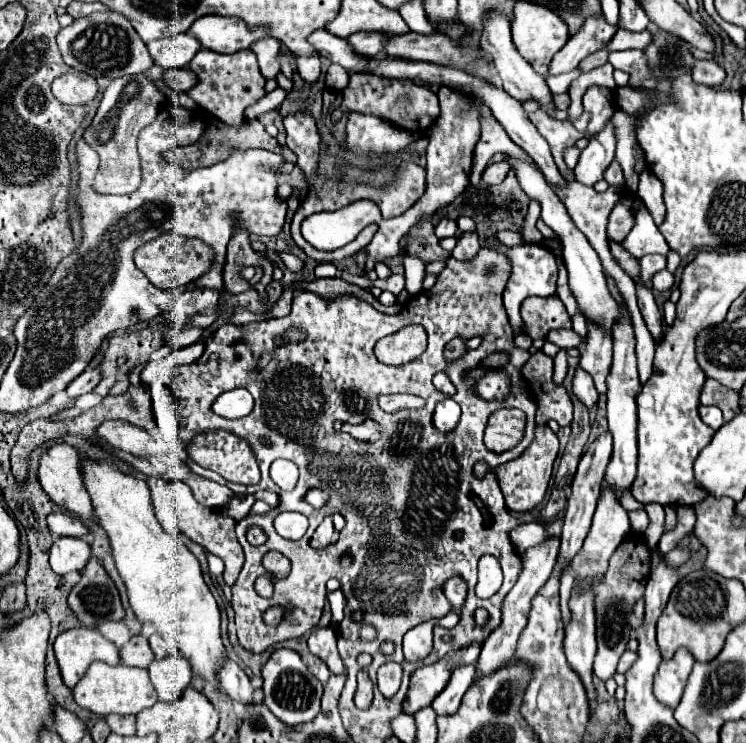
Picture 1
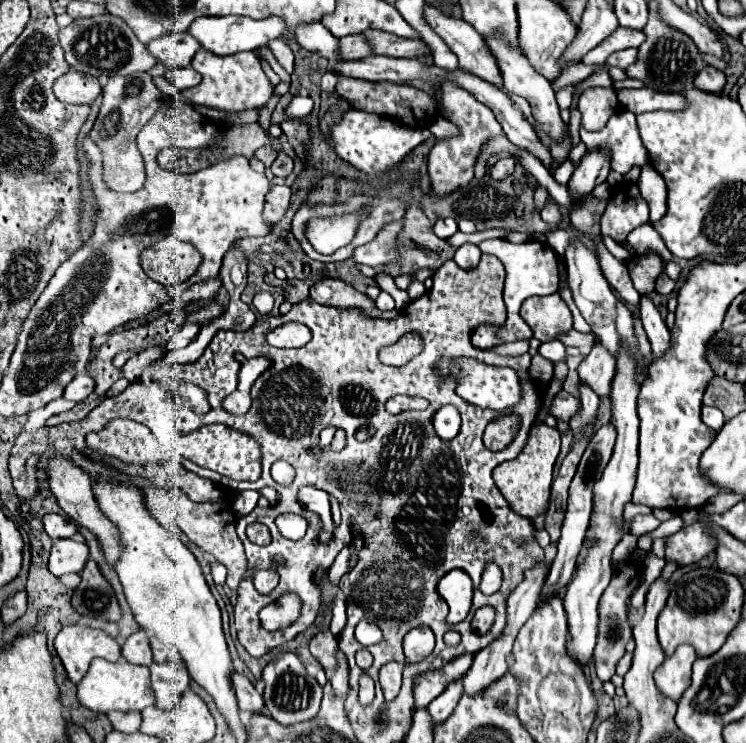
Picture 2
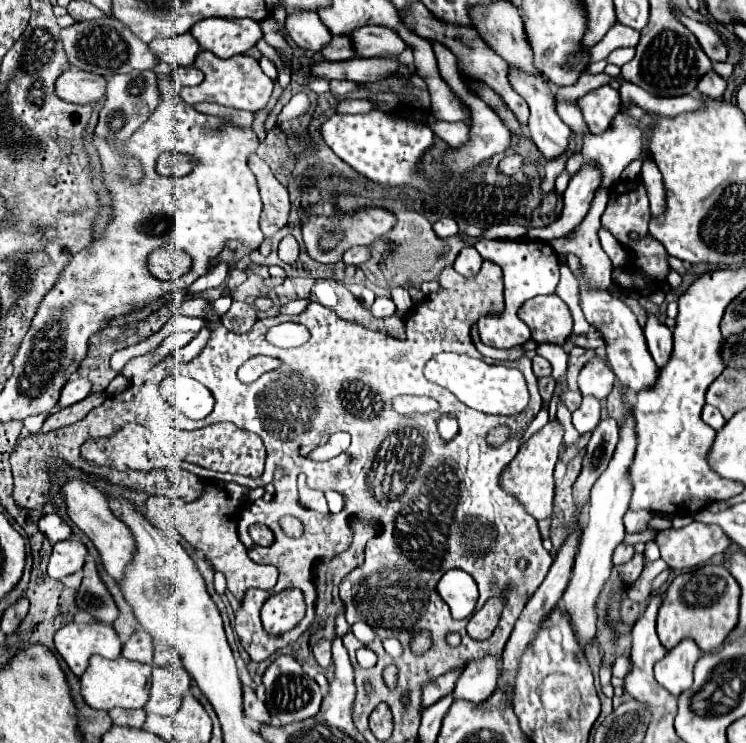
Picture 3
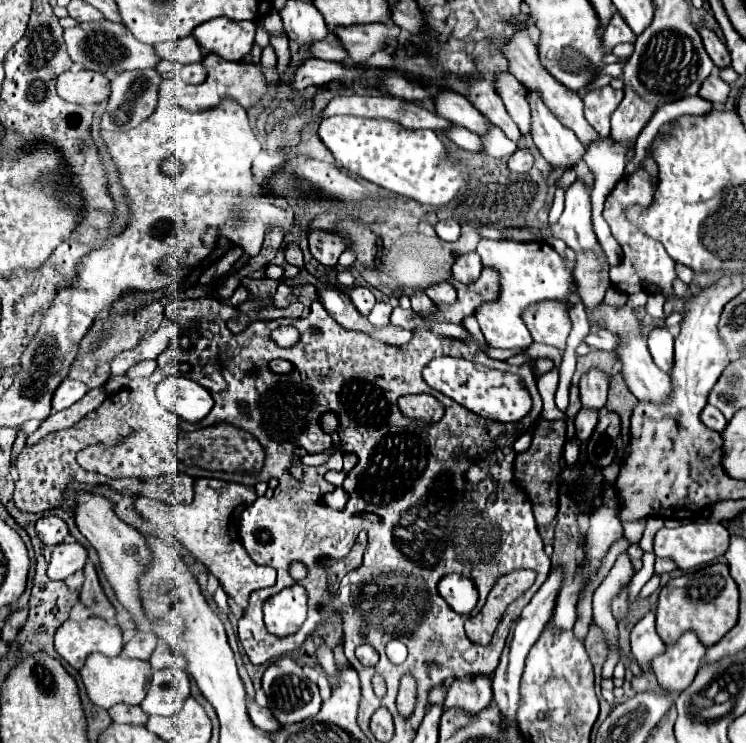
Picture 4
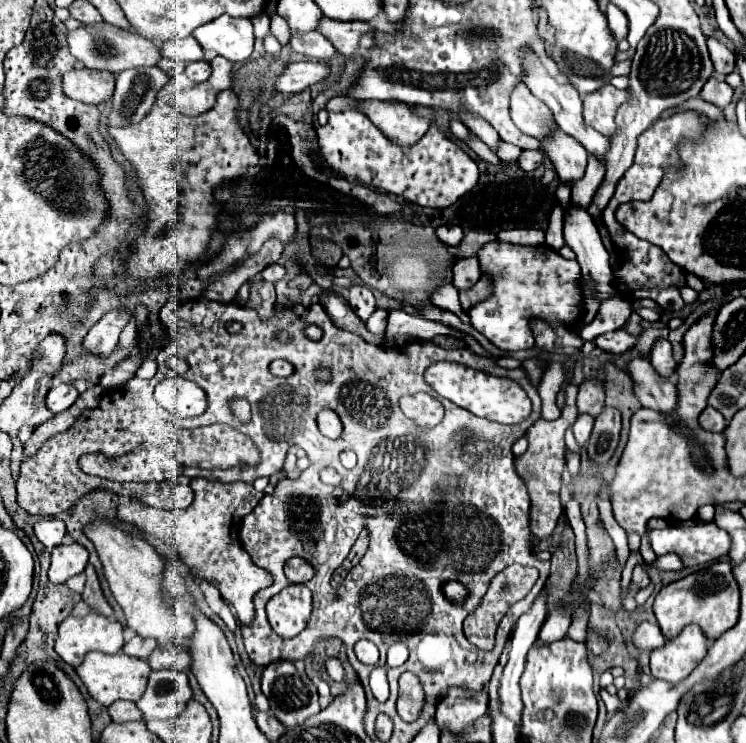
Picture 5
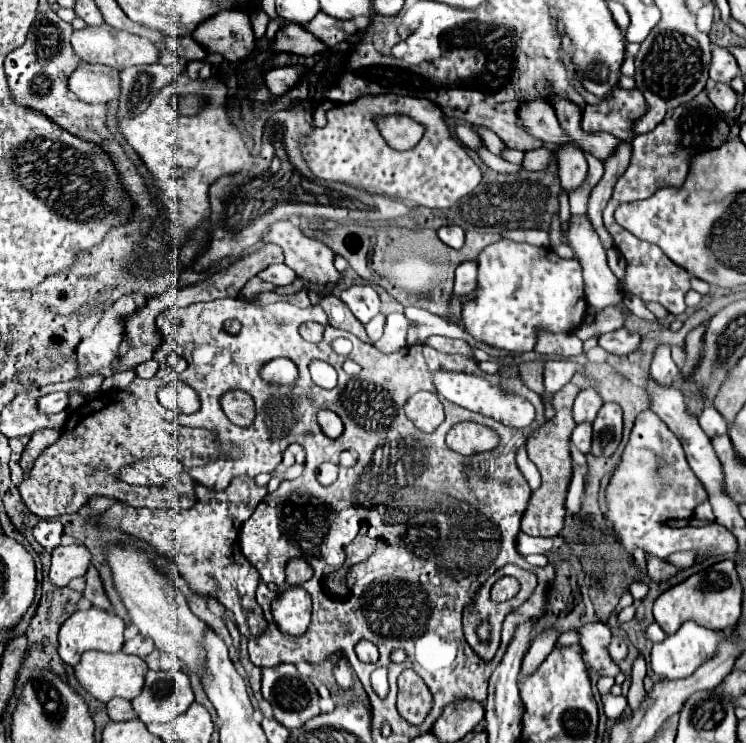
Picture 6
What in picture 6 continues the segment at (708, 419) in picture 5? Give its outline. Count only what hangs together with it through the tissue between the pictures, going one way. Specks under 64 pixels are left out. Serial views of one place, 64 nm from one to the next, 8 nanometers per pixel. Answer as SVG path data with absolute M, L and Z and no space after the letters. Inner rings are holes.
M706 406L704 412L698 416L698 420L700 420L700 426L704 428L704 432L708 434L708 438L722 436L728 432L726 420L722 418L722 414L714 406Z

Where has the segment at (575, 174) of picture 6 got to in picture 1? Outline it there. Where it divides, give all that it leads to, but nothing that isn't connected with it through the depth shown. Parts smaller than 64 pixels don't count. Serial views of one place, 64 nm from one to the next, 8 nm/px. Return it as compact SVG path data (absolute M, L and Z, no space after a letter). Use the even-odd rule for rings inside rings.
M492 12L492 16L488 16L488 22L484 24L484 30L482 30L482 36L480 36L480 48L488 56L492 56L492 62L494 62L496 72L500 76L502 88L508 94L520 94L522 100L536 100L536 102L540 102L540 108L546 114L556 110L554 100L552 100L552 92L550 92L544 76L534 72L534 68L516 52L516 46L512 44L512 36L510 36L510 22L504 16L498 16L496 12Z

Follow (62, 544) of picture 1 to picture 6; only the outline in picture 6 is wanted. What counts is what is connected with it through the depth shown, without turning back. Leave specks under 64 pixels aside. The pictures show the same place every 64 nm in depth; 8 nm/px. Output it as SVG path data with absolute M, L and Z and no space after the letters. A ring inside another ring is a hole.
M82 544L56 546L52 550L50 582L54 586L68 586L72 578L82 578L90 566L90 550Z

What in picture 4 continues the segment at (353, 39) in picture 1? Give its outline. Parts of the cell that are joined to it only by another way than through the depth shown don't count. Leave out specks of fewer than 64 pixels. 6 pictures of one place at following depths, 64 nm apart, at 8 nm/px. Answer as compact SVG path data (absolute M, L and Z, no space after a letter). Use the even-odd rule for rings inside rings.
M328 34L324 40L316 40L316 44L308 46L308 50L312 52L314 58L322 58L322 60L340 62L340 60L348 58L346 50L342 48L342 44L338 42L338 38L334 34Z

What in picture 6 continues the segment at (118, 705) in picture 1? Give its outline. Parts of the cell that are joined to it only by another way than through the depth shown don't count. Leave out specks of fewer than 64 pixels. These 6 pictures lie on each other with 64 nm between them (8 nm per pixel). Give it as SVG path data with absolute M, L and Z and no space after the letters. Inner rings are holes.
M100 650L84 652L82 660L74 666L74 674L76 674L76 680L80 682L80 686L100 702L108 702L114 696L120 696L124 700L136 698L142 690L146 672L148 672L148 666L138 656L130 656L124 652L108 654L108 652L100 652Z

